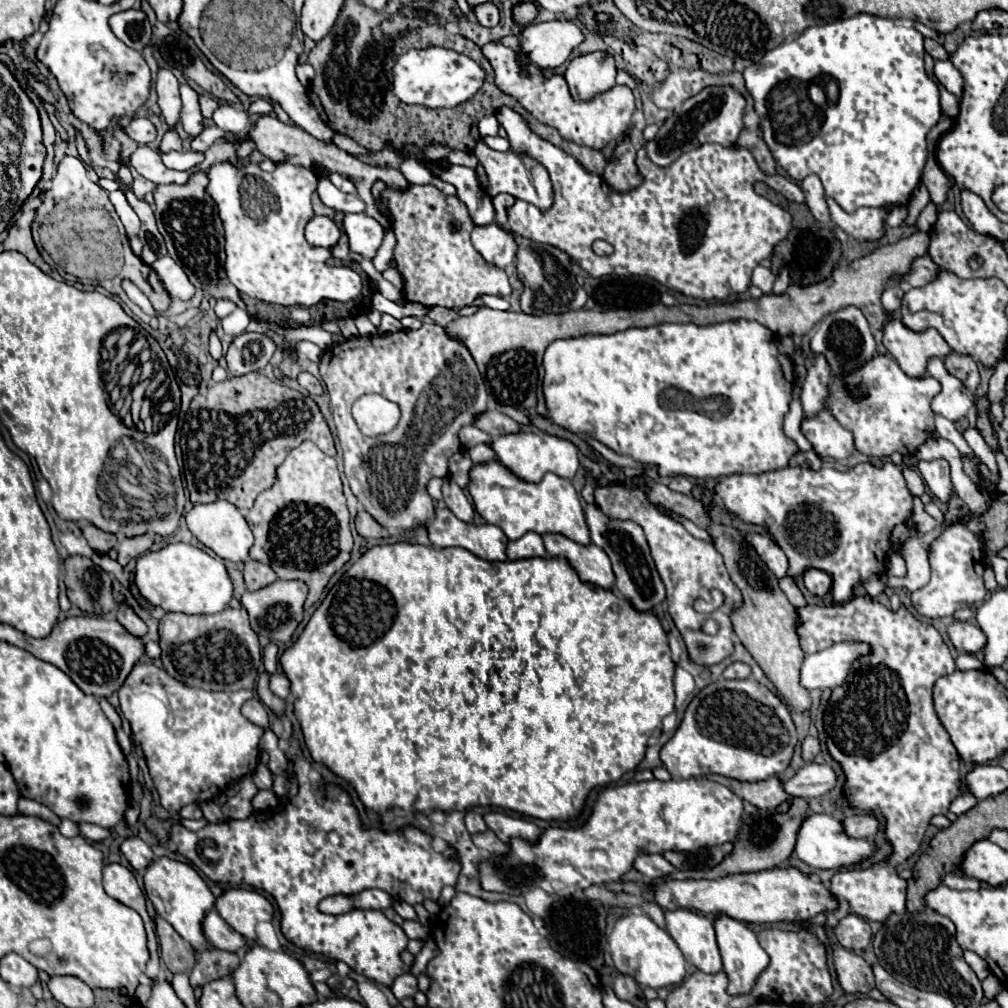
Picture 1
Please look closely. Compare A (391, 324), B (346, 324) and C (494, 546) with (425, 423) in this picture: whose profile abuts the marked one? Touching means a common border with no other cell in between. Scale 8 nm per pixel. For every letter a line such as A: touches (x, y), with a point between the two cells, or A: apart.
A: touches (392, 332)
B: touches (352, 337)
C: touches (433, 517)

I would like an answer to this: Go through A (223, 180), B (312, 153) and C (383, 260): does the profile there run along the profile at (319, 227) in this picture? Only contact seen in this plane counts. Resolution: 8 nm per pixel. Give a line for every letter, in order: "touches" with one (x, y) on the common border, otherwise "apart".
A: touches (308, 242)
B: apart
C: apart

